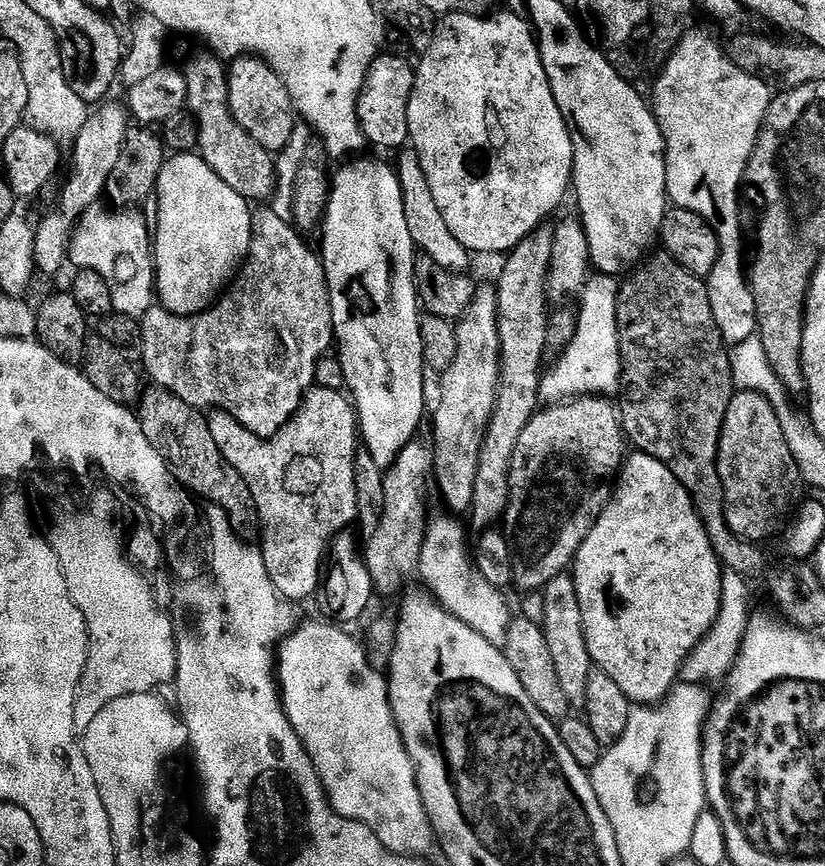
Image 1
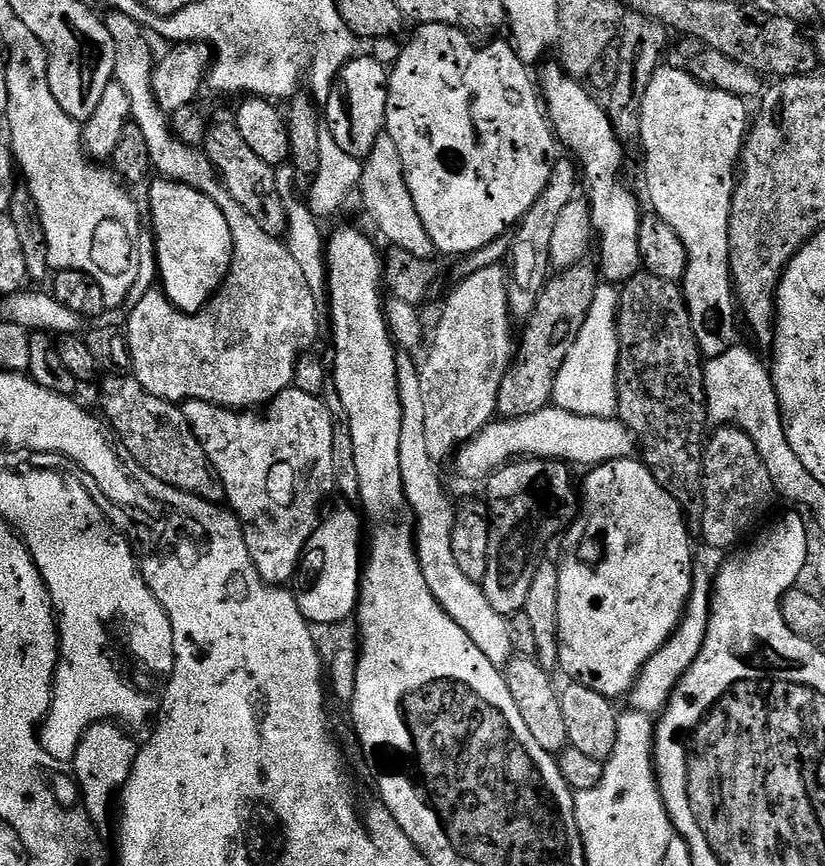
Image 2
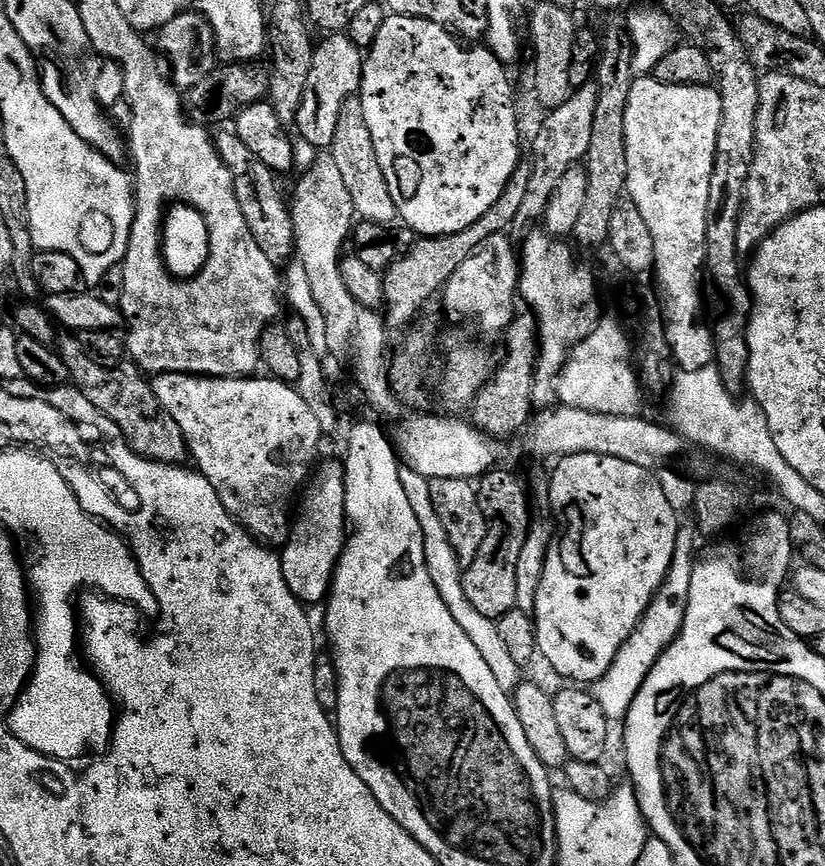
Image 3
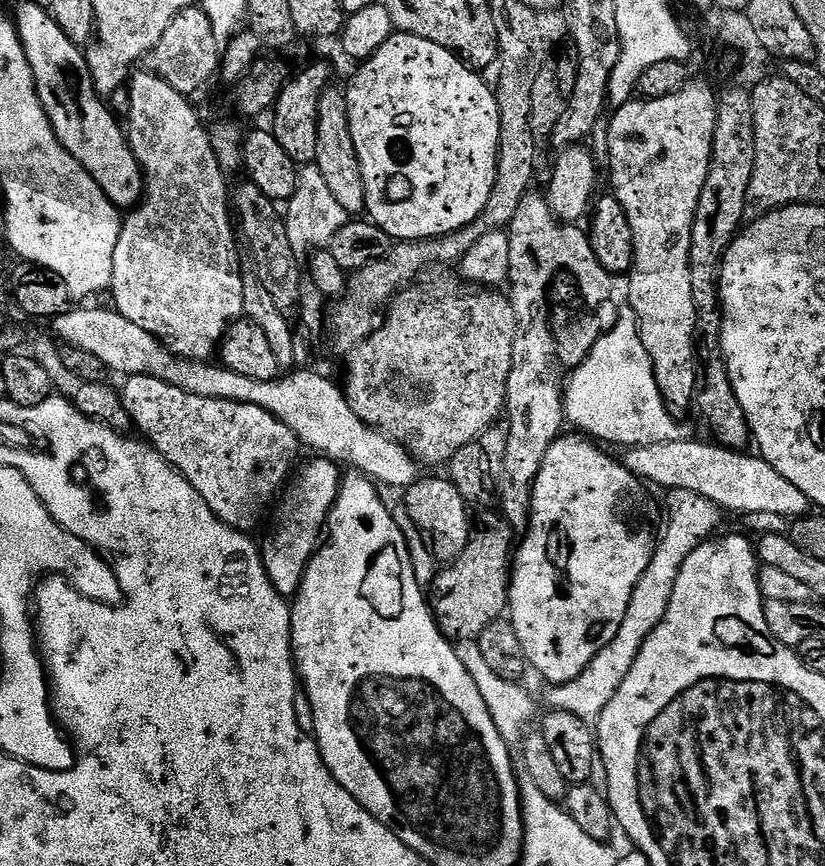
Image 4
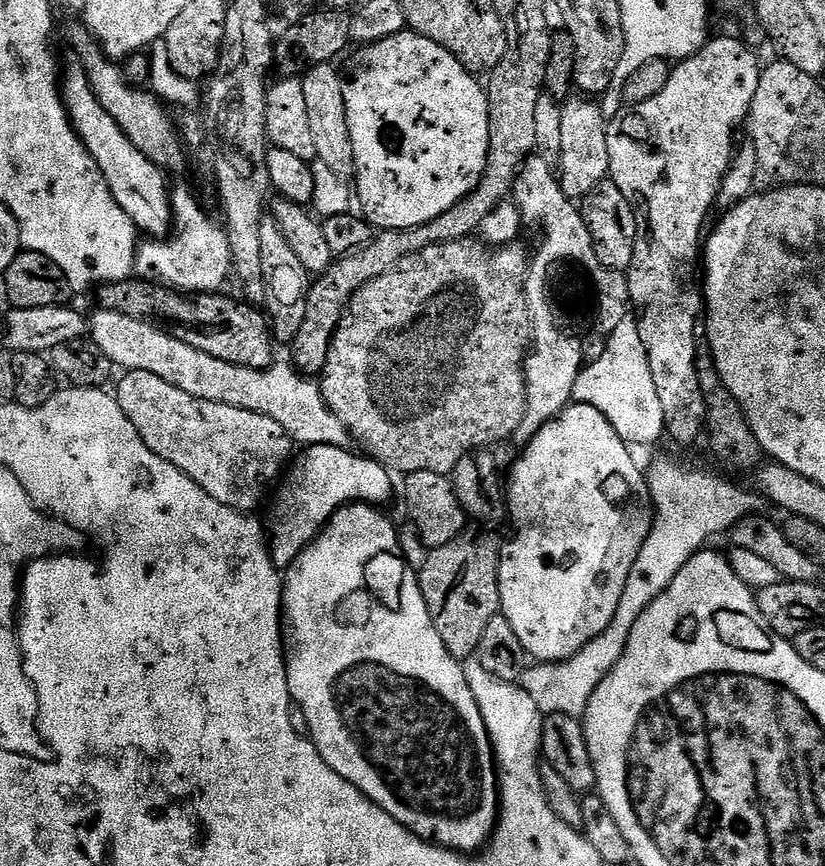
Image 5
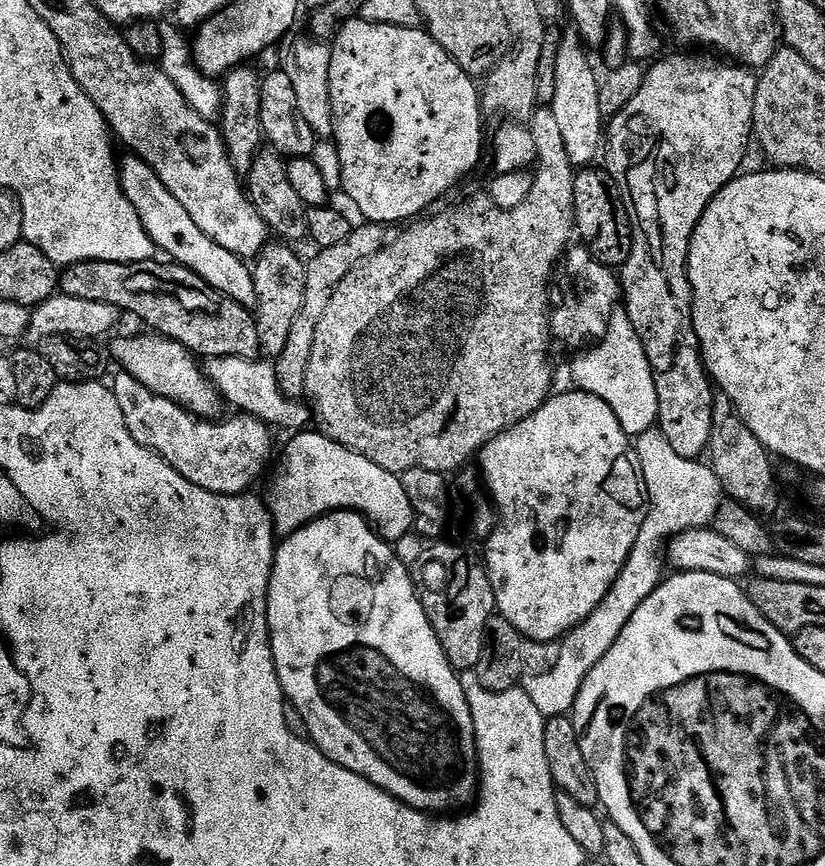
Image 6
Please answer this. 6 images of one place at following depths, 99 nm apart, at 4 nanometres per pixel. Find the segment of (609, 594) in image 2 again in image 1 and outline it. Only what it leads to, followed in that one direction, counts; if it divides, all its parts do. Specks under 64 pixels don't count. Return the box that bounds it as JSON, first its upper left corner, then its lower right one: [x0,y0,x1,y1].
[574,451,721,705]

